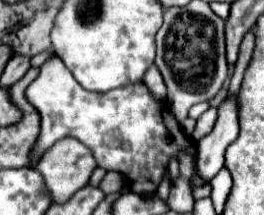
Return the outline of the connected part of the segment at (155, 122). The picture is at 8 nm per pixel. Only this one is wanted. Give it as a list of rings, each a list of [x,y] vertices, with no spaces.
[[[55,55],[39,67],[39,75],[27,87],[25,97],[41,115],[41,133],[29,153],[31,167],[35,167],[41,155],[59,139],[75,137],[81,143],[87,143],[97,167],[121,173],[127,177],[131,191],[149,195],[157,191],[171,155],[177,157],[179,149],[195,153],[193,141],[187,141],[187,135],[179,127],[177,119],[171,115],[169,125],[169,111],[165,103],[157,101],[143,83],[111,89],[107,93],[91,93],[75,81],[65,63]]]

